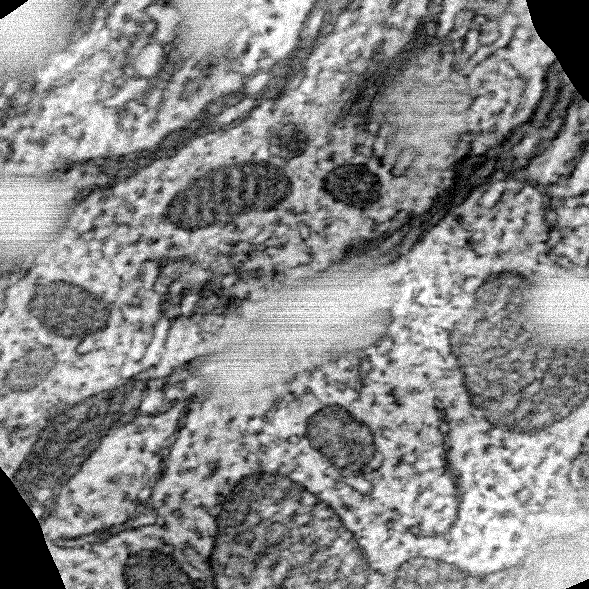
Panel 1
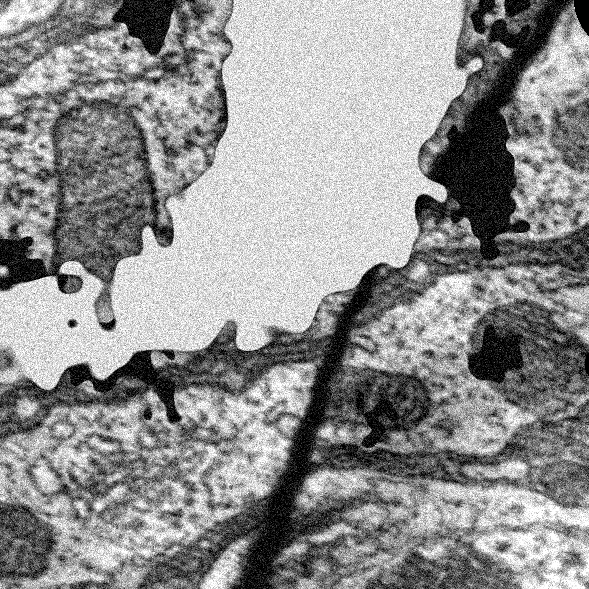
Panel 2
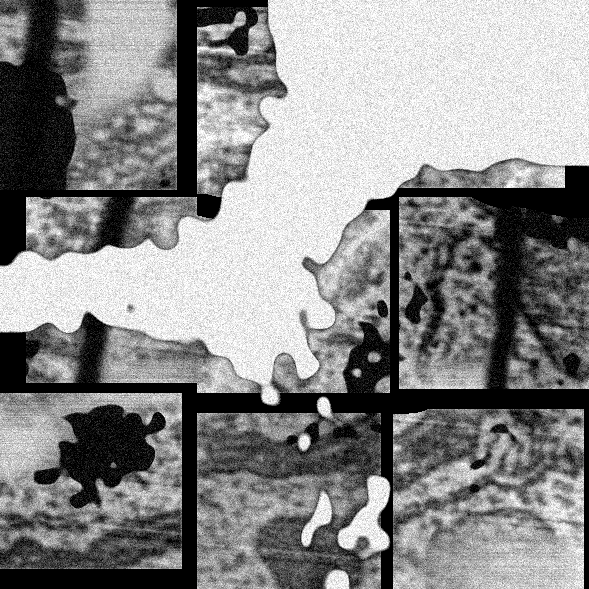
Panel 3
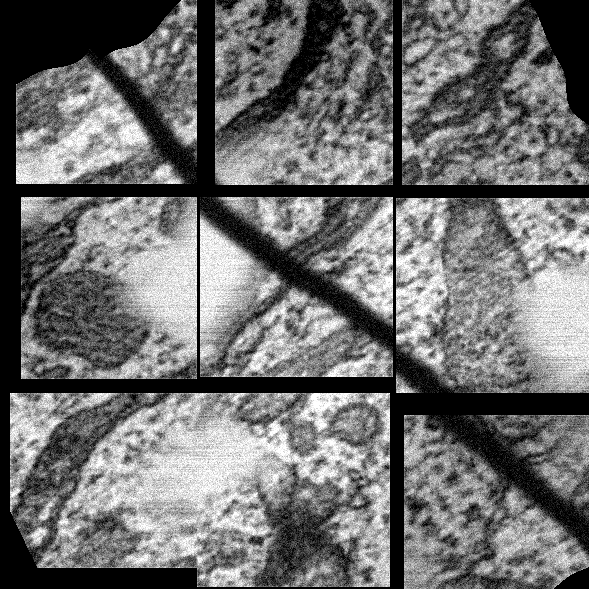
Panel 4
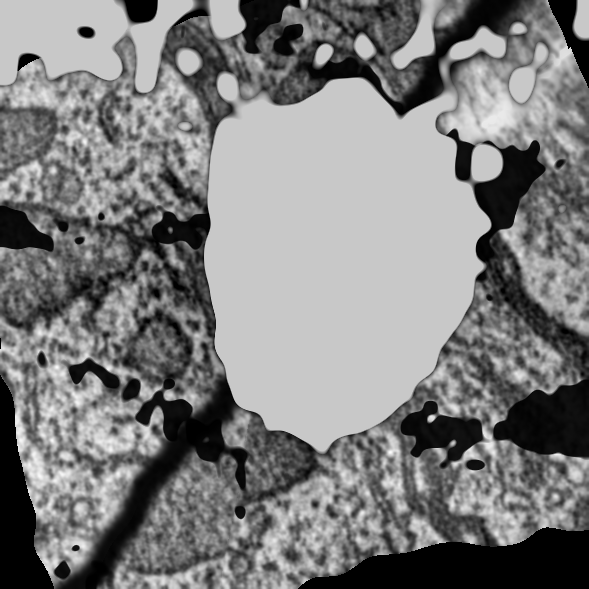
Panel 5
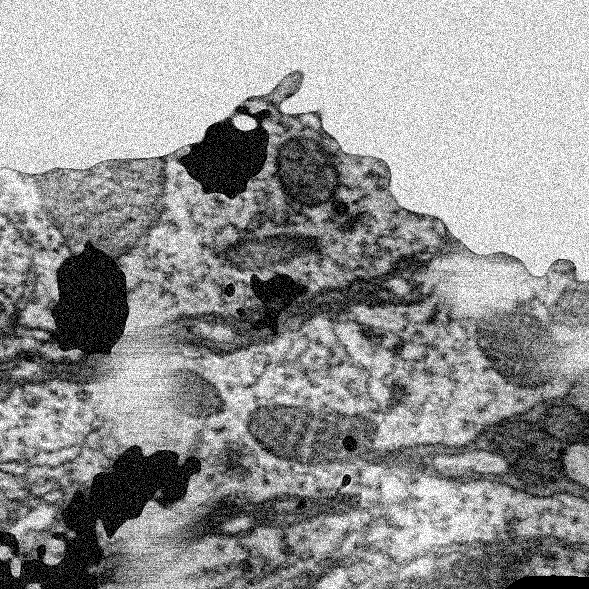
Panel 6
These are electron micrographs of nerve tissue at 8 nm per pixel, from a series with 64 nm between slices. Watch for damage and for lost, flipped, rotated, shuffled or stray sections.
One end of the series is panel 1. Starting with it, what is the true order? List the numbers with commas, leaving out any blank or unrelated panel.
1, 6, 3, 5, 4, 2

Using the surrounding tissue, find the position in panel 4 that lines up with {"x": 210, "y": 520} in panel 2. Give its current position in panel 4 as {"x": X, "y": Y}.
{"x": 325, "y": 61}

